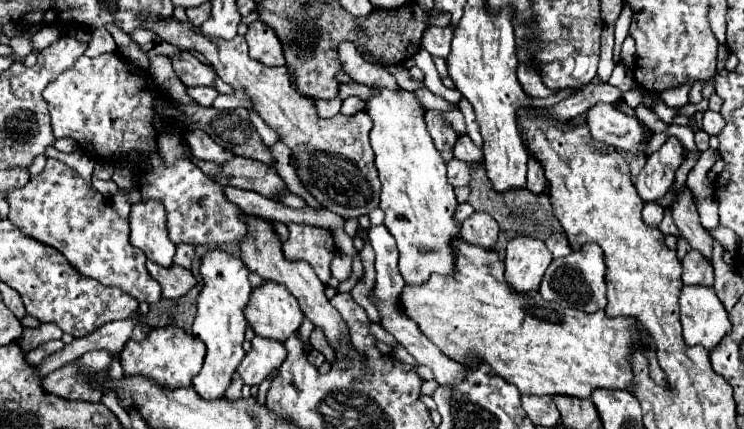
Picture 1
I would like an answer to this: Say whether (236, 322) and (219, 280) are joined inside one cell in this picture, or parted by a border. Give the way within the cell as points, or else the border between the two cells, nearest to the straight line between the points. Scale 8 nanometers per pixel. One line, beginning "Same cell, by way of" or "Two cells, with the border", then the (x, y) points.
Same cell, by way of (225, 302)

